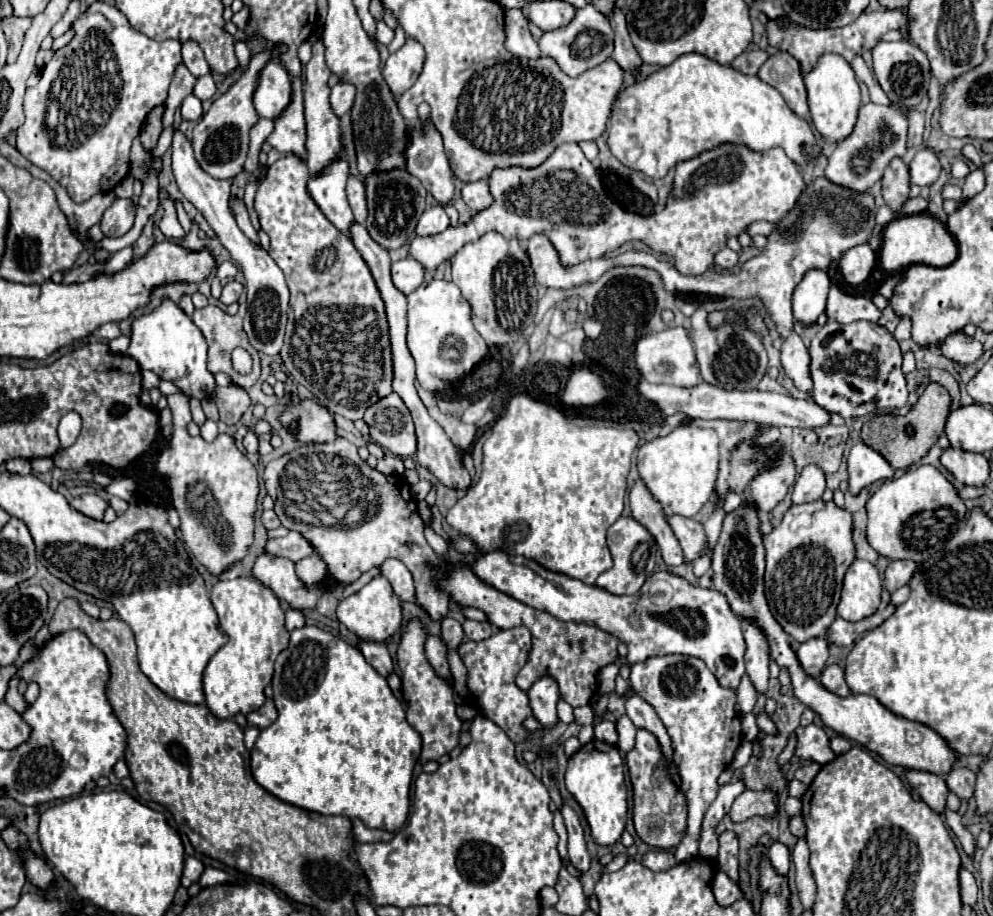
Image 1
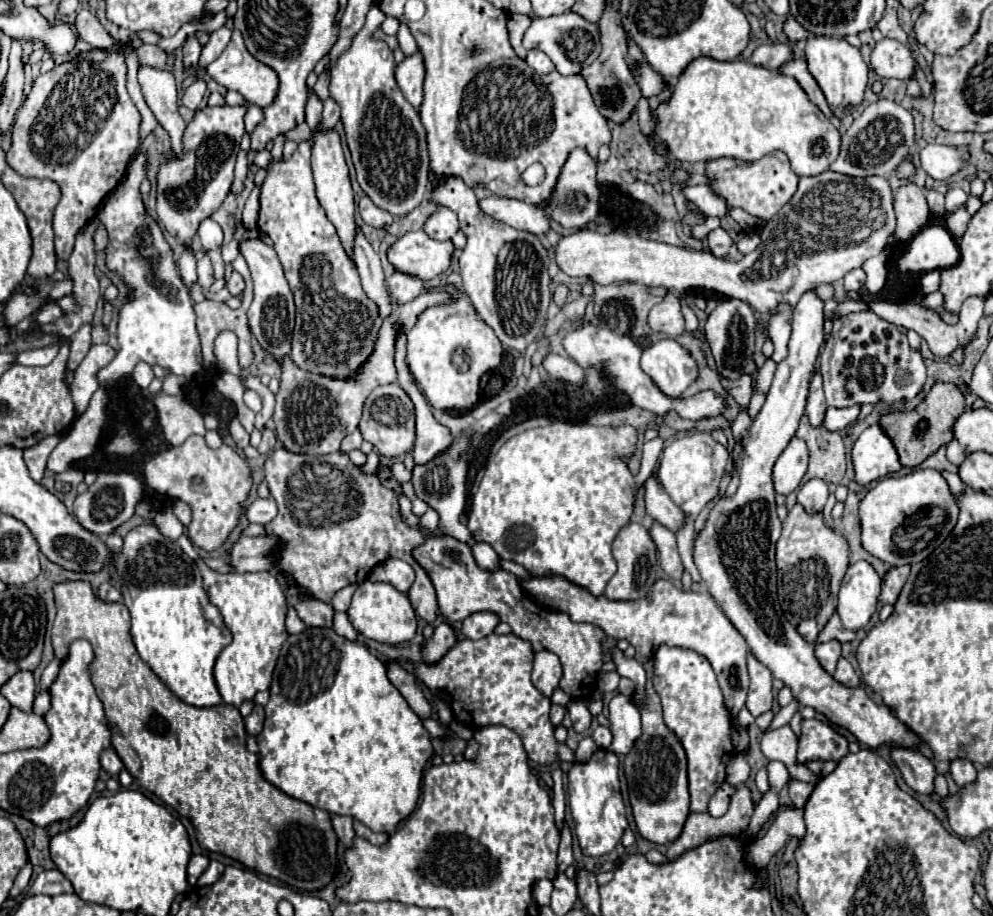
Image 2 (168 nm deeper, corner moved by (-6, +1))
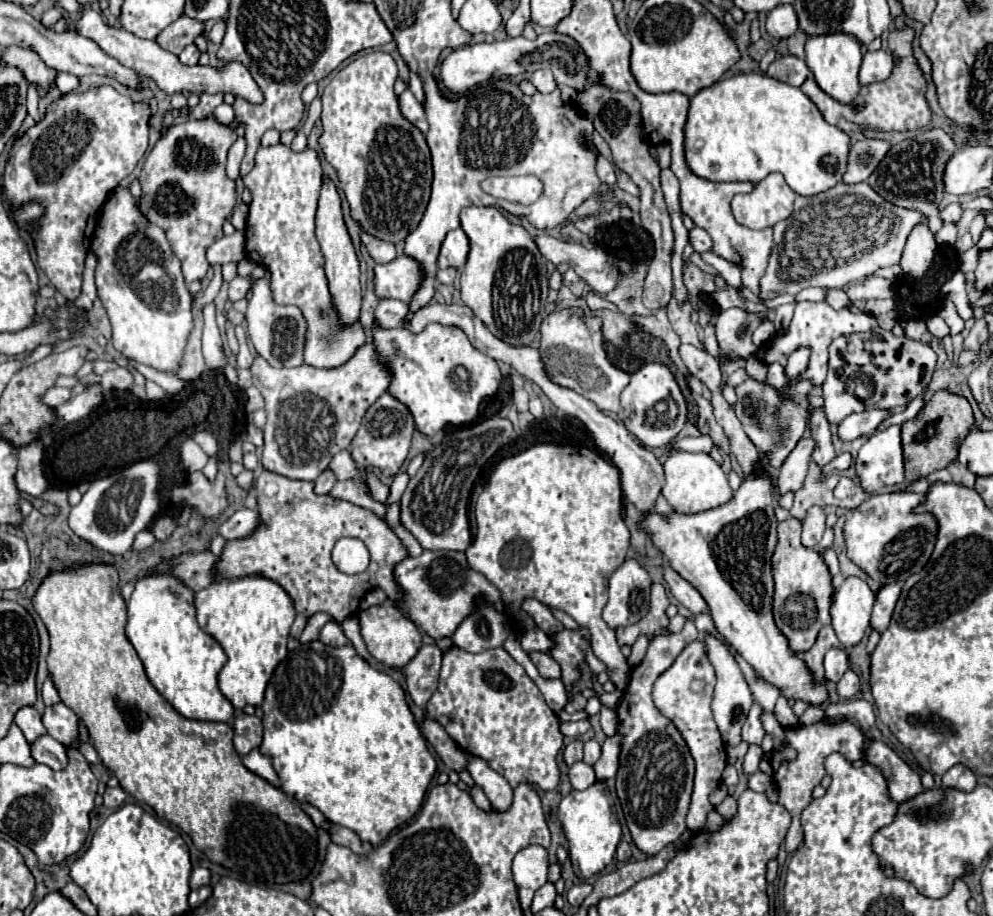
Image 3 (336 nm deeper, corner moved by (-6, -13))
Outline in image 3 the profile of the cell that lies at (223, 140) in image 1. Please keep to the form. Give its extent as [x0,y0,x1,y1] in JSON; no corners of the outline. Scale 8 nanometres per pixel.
[139,117,237,283]

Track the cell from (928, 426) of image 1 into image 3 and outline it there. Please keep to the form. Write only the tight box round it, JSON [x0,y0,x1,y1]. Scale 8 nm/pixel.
[903,391,973,481]

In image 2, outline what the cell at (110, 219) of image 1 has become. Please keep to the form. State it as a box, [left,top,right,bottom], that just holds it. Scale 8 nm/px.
[99,151,203,387]

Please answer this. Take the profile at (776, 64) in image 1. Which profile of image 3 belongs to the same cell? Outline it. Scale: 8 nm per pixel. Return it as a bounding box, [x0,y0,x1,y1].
[801,25,931,131]

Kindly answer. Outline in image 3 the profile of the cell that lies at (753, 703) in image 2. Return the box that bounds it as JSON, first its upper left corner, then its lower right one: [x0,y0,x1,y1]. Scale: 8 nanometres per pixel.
[741,703,765,745]

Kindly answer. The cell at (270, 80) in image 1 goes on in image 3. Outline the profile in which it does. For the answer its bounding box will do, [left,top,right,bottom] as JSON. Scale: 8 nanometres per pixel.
[67,9,263,103]

